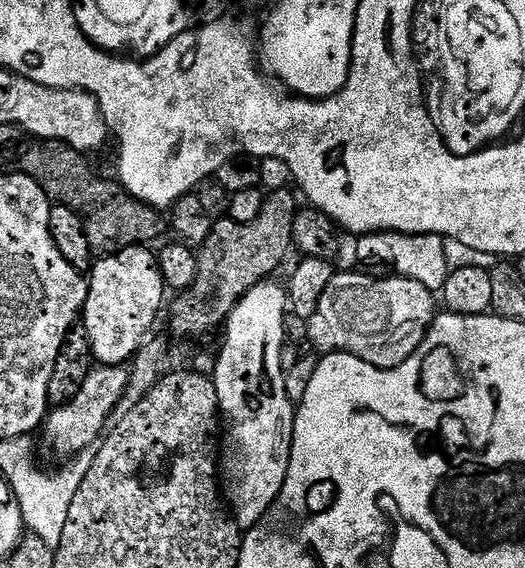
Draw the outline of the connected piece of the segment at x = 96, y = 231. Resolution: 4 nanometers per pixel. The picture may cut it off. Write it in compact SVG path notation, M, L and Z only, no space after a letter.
M39 140L32 143L28 152L20 158L17 168L22 175L33 178L33 182L37 182L37 186L41 186L41 190L46 194L52 205L65 206L83 219L85 234L89 238L89 246L96 257L112 256L126 248L154 245L154 240L163 231L166 233L169 228L168 221L164 217L163 220L159 217L162 216L160 209L151 208L137 197L131 196L118 181L112 180L112 182L106 183L101 173L94 172L91 169L91 164L87 160L90 159L84 153L78 152L73 146L69 146L65 142Z

